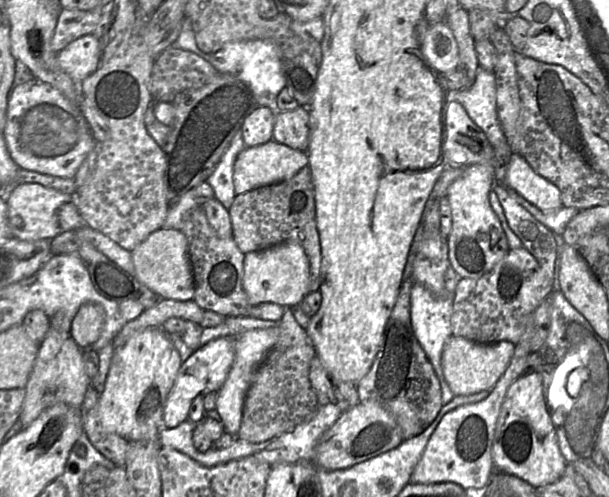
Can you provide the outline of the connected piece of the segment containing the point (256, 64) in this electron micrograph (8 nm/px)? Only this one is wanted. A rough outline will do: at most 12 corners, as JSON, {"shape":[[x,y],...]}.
{"shape":[[185,19],[172,46],[193,52],[218,72],[246,83],[257,101],[286,86],[279,47],[271,40],[228,42],[199,49]]}

